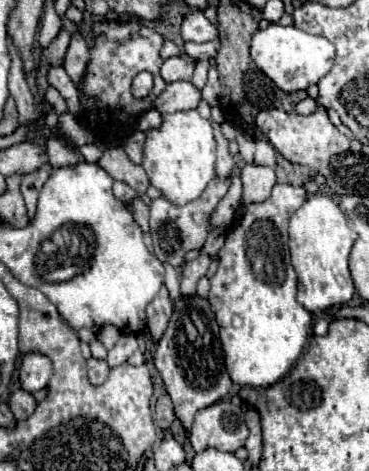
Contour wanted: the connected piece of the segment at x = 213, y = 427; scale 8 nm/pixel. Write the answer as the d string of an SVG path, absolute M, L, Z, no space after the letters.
M215 402L195 414L189 430L189 442L195 452L215 448L221 452L235 452L245 446L249 428L243 410L231 402Z

